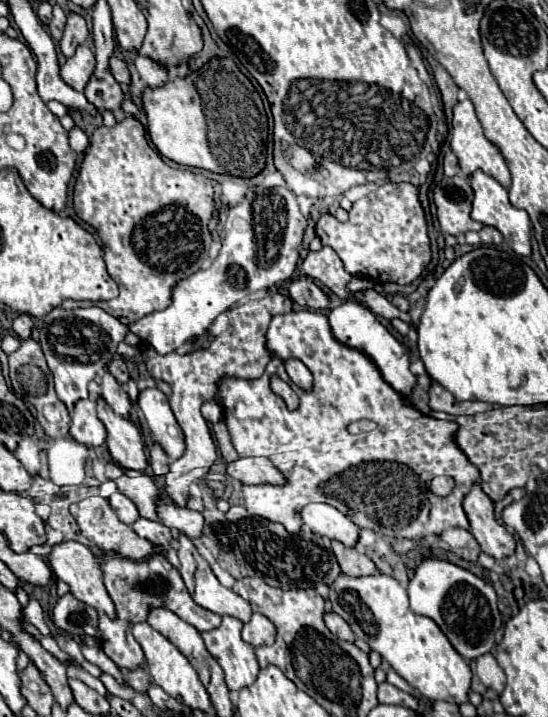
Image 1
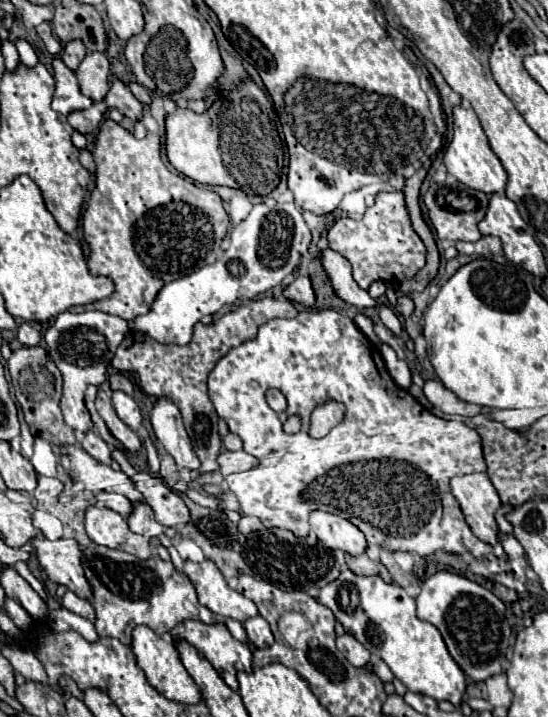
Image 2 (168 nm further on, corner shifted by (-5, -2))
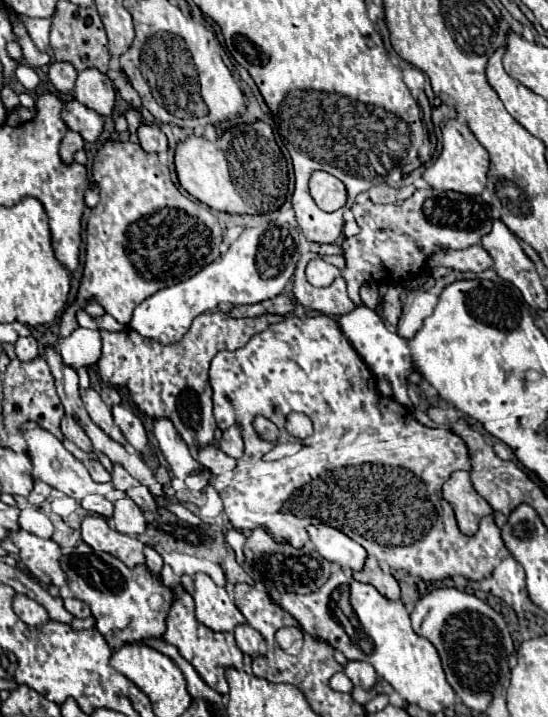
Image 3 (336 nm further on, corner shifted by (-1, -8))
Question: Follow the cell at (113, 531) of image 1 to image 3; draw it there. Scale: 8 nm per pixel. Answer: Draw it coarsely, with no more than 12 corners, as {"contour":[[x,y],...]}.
{"contour":[[101,515],[81,523],[83,541],[127,567],[145,563],[143,543],[111,529]]}

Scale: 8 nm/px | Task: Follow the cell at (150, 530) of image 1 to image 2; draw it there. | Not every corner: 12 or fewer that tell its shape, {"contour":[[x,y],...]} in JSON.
{"contour":[[133,503],[127,525],[147,539],[159,537],[165,529],[155,521],[151,507]]}

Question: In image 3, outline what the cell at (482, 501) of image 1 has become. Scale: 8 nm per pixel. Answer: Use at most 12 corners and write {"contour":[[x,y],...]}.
{"contour":[[467,471],[443,485],[461,533],[469,537],[493,513]]}

